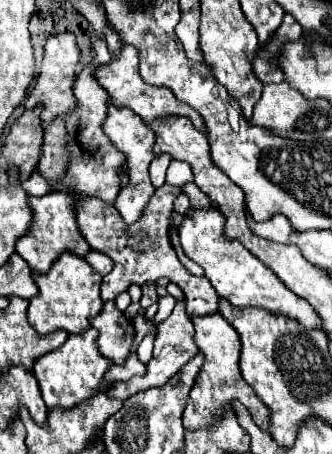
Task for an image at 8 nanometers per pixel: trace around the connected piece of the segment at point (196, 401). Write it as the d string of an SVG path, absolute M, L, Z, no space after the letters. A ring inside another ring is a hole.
M219 313L205 315L205 317L193 317L191 321L195 325L195 343L197 343L199 351L205 355L205 363L195 379L195 385L189 391L187 407L183 413L183 427L185 429L199 429L203 425L211 425L219 419L221 407L225 403L231 403L231 399L239 399L241 403L245 403L245 407L249 409L255 423L267 431L269 411L261 403L261 399L255 395L255 391L245 383L245 379L241 377L241 371L239 371L241 339L239 339L237 331Z

